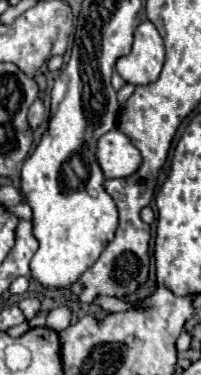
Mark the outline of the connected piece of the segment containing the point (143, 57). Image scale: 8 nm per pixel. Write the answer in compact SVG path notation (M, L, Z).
M144 20L134 30L134 44L130 54L116 60L116 72L130 84L150 84L160 76L164 64L164 42L156 26Z

